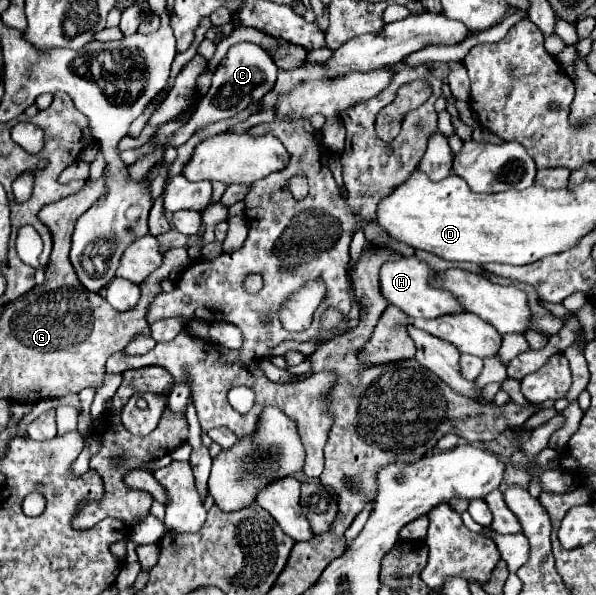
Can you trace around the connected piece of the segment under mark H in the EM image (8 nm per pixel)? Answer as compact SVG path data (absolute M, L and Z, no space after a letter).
M404 257L400 261L386 261L380 267L380 293L390 305L396 305L410 319L416 319L416 317L432 319L432 317L440 317L446 313L460 313L462 307L448 291L430 287L428 281L432 275L434 271L416 257Z

